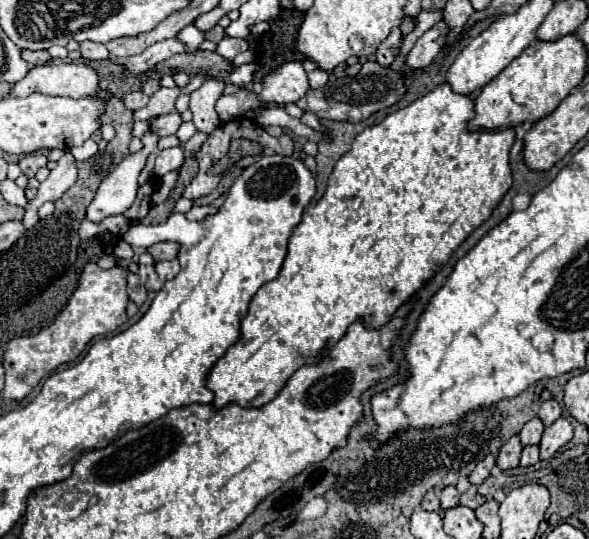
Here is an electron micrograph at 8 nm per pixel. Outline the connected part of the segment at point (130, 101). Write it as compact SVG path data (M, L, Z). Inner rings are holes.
M139 90L139 92L131 92L131 94L127 94L127 96L123 98L123 104L125 104L129 110L139 110L139 108L147 106L147 100L149 100L149 96L143 94L143 92Z

